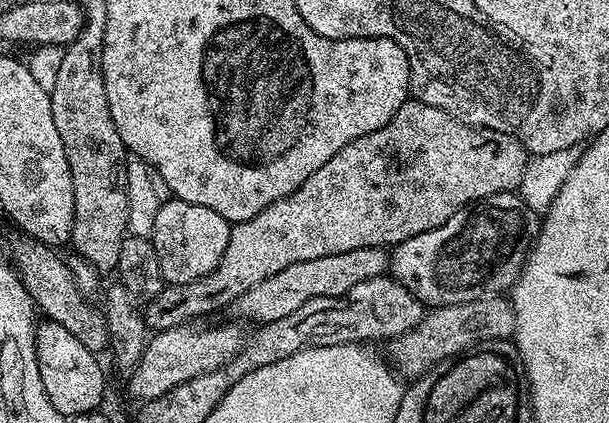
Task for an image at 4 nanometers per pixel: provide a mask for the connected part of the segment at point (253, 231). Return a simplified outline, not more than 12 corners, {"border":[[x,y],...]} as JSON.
{"border":[[408,99],[145,302],[154,331],[268,275],[517,190],[526,149]]}

